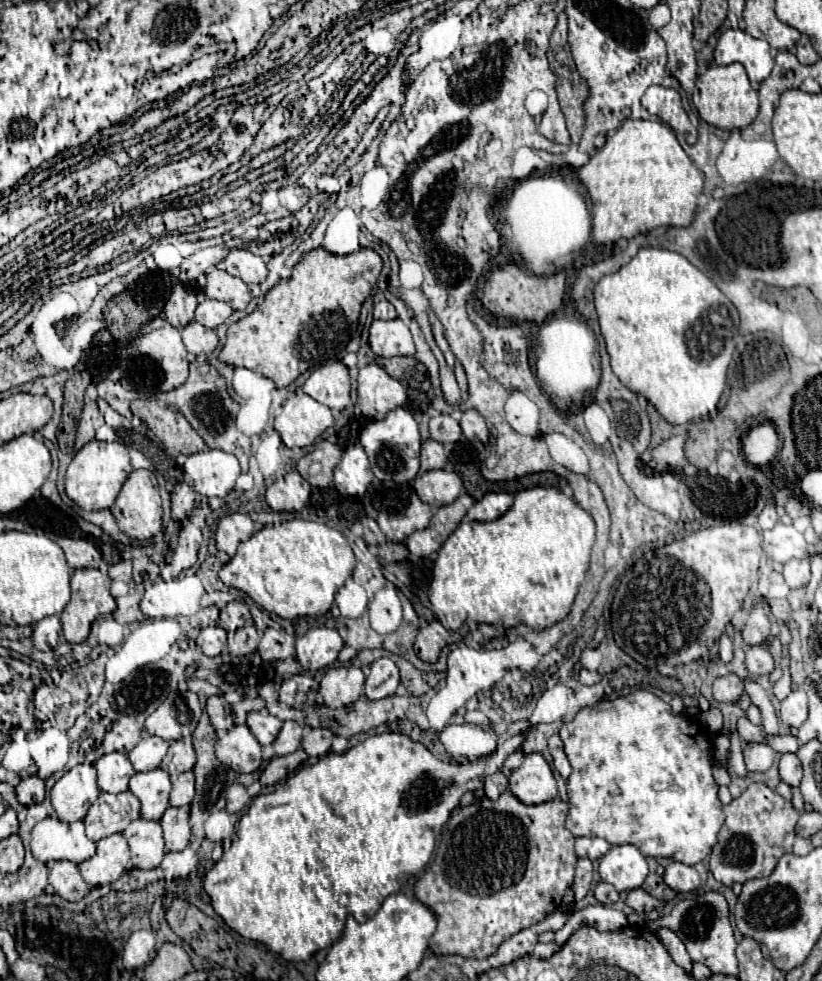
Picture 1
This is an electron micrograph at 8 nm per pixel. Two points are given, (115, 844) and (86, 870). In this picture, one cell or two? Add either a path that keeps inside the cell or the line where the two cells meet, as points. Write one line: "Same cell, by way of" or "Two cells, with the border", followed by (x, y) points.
Same cell, by way of (106, 863)

